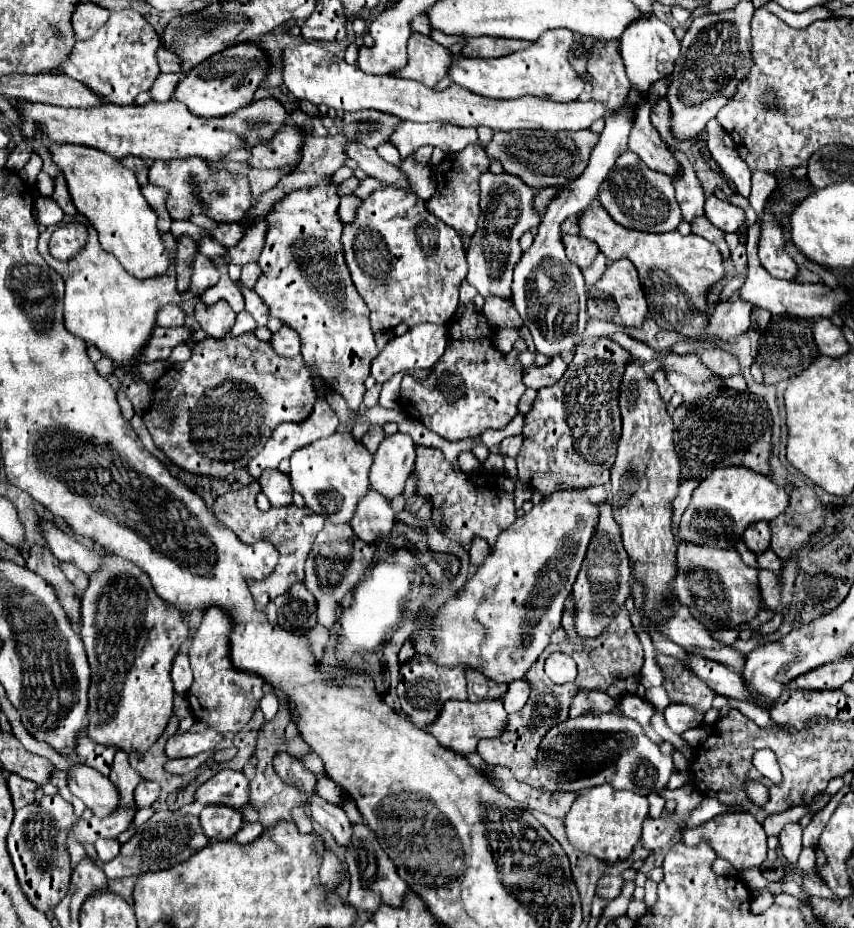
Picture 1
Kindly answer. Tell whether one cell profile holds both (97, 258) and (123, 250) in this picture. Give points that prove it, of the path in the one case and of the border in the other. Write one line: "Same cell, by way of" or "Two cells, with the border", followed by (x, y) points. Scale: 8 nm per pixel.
Two cells, with the border (88, 220), (97, 230), (101, 247), (111, 253), (111, 255), (114, 255), (127, 270), (127, 273), (130, 273), (137, 279), (152, 278)

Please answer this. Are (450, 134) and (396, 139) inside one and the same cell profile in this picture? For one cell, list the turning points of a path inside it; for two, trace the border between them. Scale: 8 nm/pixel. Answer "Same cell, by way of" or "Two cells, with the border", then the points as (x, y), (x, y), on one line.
Same cell, by way of (424, 135)

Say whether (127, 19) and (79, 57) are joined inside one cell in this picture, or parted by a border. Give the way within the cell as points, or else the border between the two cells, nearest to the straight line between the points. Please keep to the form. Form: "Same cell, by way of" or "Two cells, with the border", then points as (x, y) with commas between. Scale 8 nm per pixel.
Same cell, by way of (108, 41), (98, 57)

